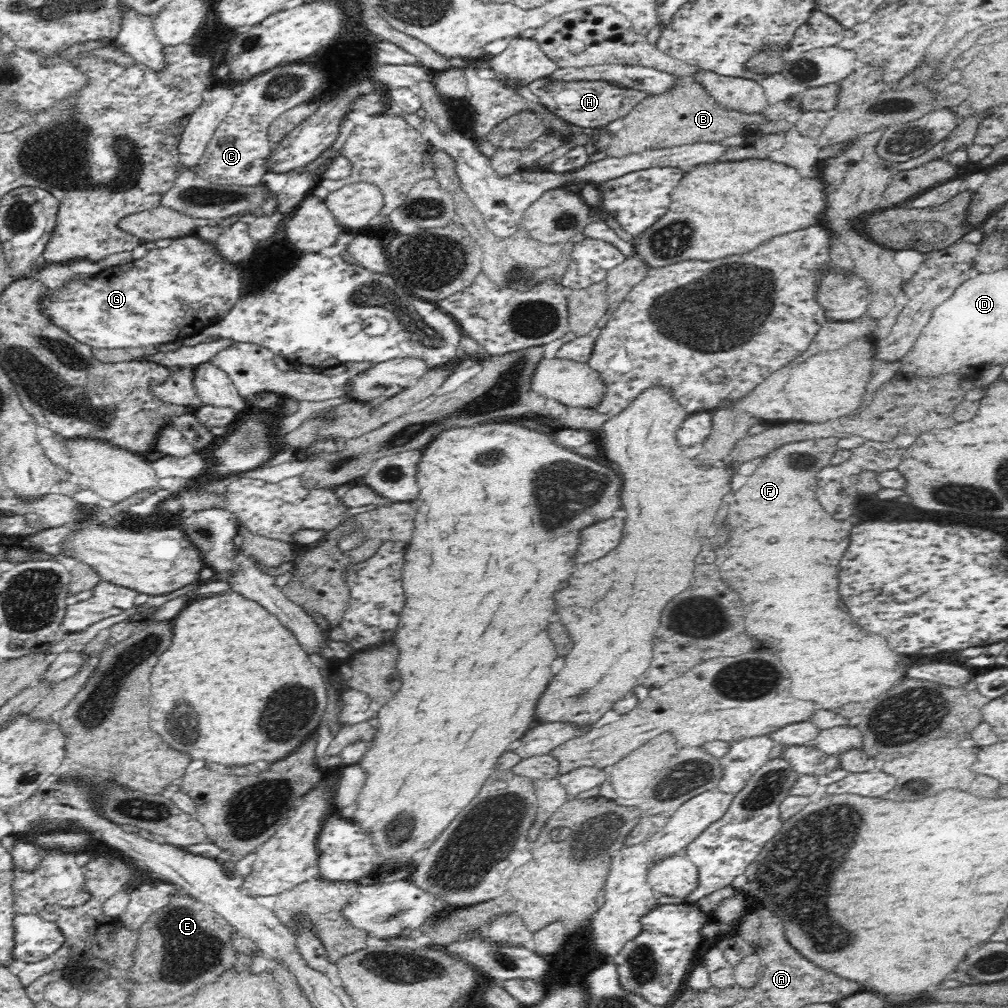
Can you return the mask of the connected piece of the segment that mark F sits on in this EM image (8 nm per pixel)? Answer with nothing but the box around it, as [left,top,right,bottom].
[716,462,908,711]

